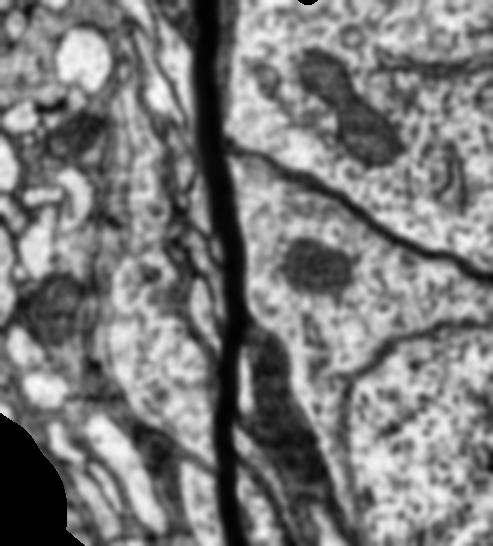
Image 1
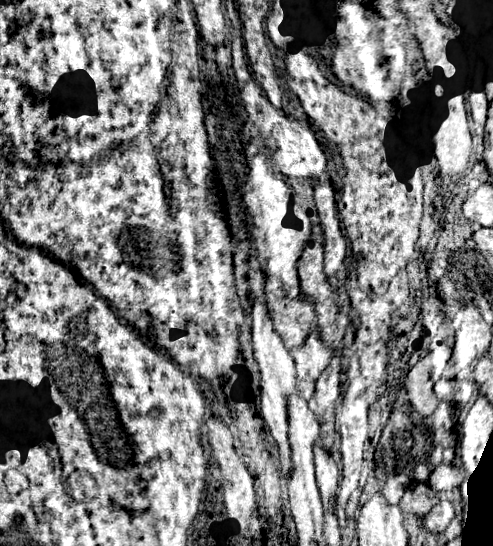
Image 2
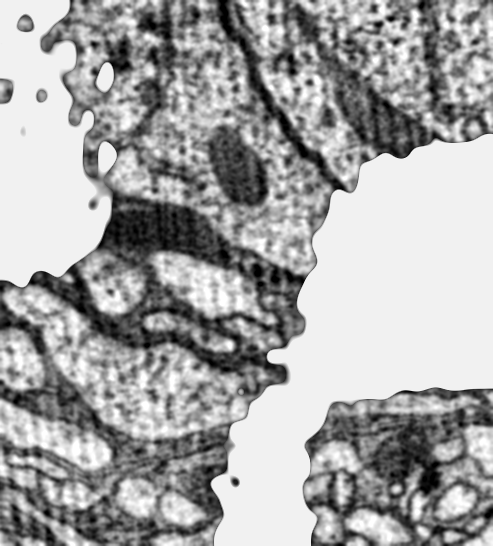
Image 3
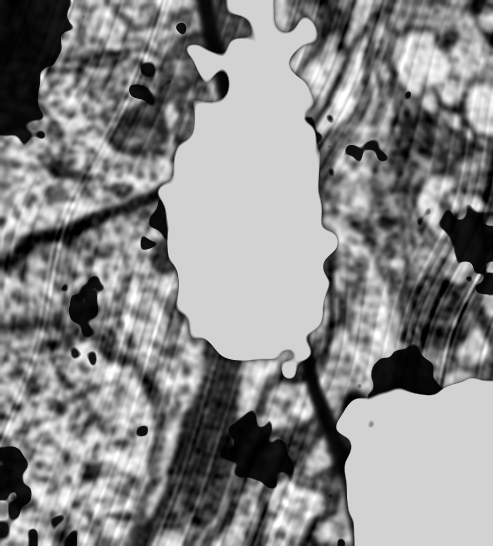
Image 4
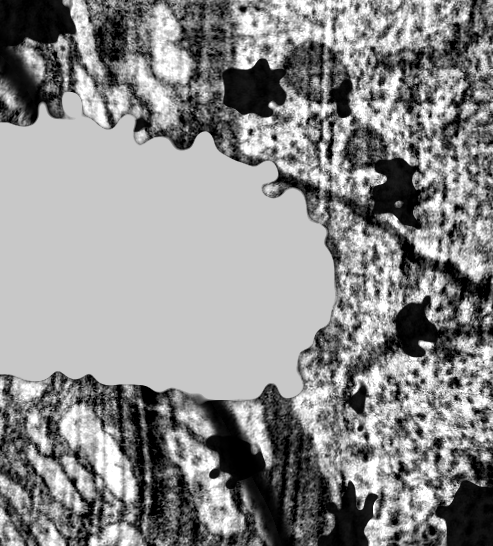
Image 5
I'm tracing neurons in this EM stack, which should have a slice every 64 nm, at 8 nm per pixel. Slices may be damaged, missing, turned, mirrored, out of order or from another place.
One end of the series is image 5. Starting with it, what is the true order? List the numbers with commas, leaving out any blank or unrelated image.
5, 4, 1, 2, 3

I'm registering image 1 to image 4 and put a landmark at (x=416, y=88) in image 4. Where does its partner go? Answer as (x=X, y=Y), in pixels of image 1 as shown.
(x=87, y=92)

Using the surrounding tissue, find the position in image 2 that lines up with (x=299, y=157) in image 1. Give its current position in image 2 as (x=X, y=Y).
(x=155, y=364)

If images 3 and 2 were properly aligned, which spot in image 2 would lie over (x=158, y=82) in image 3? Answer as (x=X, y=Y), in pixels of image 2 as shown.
(x=65, y=153)

